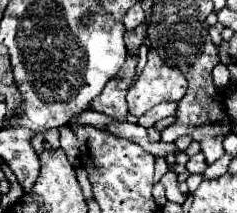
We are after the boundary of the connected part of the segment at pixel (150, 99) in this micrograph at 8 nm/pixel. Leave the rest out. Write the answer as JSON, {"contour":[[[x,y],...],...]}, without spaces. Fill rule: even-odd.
{"contour":[[[148,49],[148,63],[126,95],[128,109],[132,115],[142,117],[162,101],[180,101],[186,93],[186,87],[188,83],[182,71],[168,67],[158,53]]]}

